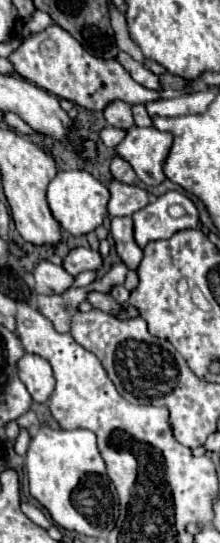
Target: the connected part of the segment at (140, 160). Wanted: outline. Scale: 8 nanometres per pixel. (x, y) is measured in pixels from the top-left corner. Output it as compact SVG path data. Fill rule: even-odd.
M132 126L126 132L126 138L116 146L116 154L132 164L142 184L158 186L166 180L164 162L172 144L174 136L170 136L170 132Z

